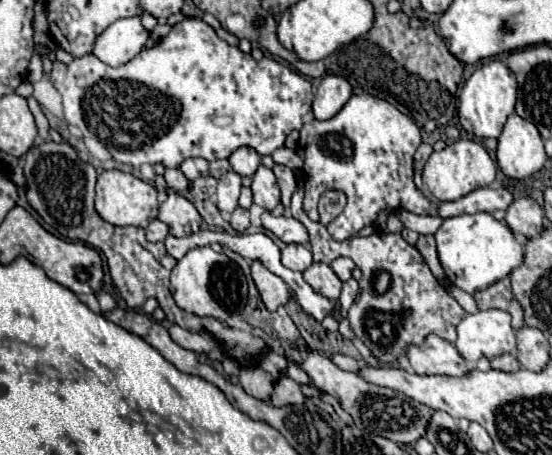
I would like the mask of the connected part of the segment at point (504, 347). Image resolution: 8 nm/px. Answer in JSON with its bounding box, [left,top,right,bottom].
[453,310,515,362]

